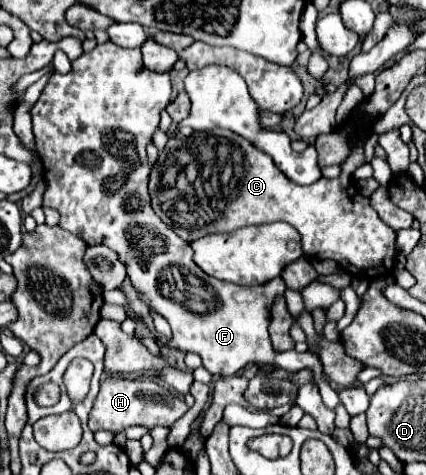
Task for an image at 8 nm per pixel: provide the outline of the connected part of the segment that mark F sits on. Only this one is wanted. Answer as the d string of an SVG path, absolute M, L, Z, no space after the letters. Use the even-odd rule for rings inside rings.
M111 42L97 44L89 54L73 60L73 68L65 76L53 74L39 100L29 110L35 148L43 158L47 180L43 206L57 208L61 214L59 224L65 230L69 228L69 232L85 240L89 246L105 244L121 256L121 260L127 264L127 276L131 278L135 290L143 296L149 296L149 306L153 306L153 310L169 322L173 332L171 348L197 352L203 360L203 366L213 376L233 376L247 364L273 364L275 368L287 368L289 372L309 368L315 372L315 384L319 386L324 404L329 408L337 408L339 396L323 378L323 364L314 353L309 350L303 353L296 350L275 352L271 346L267 326L271 318L271 304L285 292L283 278L273 278L261 286L237 286L203 274L201 268L193 262L191 246L175 232L171 232L171 228L167 228L153 212L147 188L149 180L145 178L145 174L151 174L151 166L147 162L147 144L153 140L153 134L159 126L159 114L169 104L169 100L169 74L159 74L145 68L141 50L119 48ZM125 174L133 174L133 180L127 180Z

